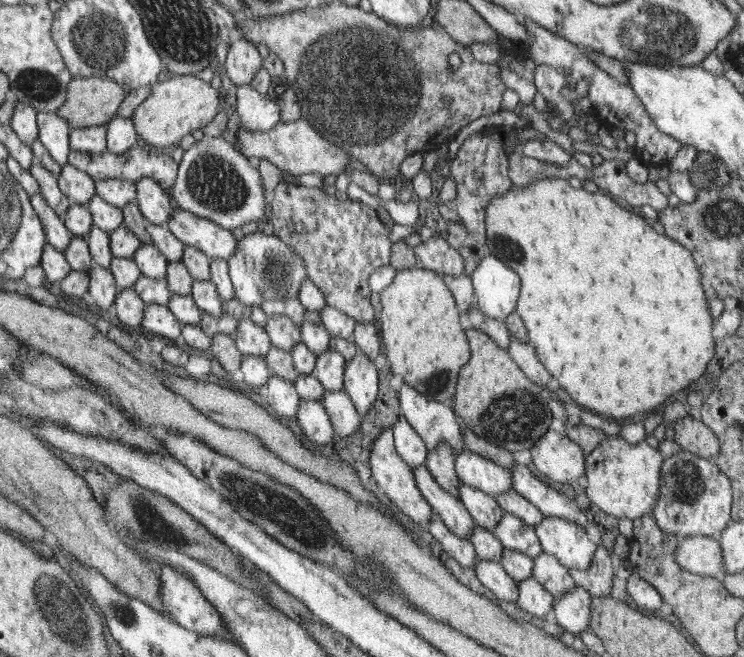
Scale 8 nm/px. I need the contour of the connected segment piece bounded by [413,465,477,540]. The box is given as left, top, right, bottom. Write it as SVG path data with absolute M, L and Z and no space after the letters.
M425 465L414 467L413 472L420 492L426 497L428 504L431 504L431 508L444 526L452 534L469 540L477 526L464 503L458 497L446 492Z

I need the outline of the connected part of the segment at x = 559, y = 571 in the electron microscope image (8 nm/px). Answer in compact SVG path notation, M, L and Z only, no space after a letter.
M543 550L533 558L533 577L555 597L576 586L574 579L560 561Z

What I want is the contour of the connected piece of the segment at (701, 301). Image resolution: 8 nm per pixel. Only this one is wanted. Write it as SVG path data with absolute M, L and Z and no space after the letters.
M548 174L539 178L527 188L513 186L505 195L494 197L486 213L486 244L488 253L498 257L512 267L522 280L517 313L526 328L527 338L536 348L536 354L546 370L558 380L558 384L582 406L606 414L609 419L622 419L636 416L640 412L656 410L660 404L670 400L670 396L685 391L692 381L696 382L713 364L716 345L712 337L714 318L710 315L708 298L703 288L703 278L692 253L670 237L656 232L644 219L632 213L602 192L591 193L584 188L572 188L562 175Z

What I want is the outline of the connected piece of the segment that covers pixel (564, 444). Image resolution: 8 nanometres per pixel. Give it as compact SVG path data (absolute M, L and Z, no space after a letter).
M555 431L548 432L529 449L531 467L556 482L574 484L585 475L585 458L582 448Z

